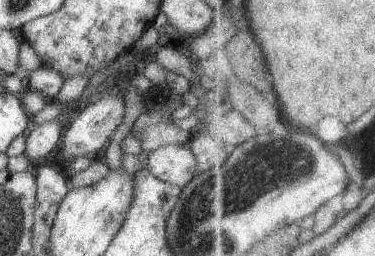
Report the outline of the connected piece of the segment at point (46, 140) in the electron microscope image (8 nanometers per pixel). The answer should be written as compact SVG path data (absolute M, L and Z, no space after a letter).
M57 119L36 125L33 131L26 137L24 155L31 161L32 167L46 160L46 155L52 153L60 144L62 128Z

